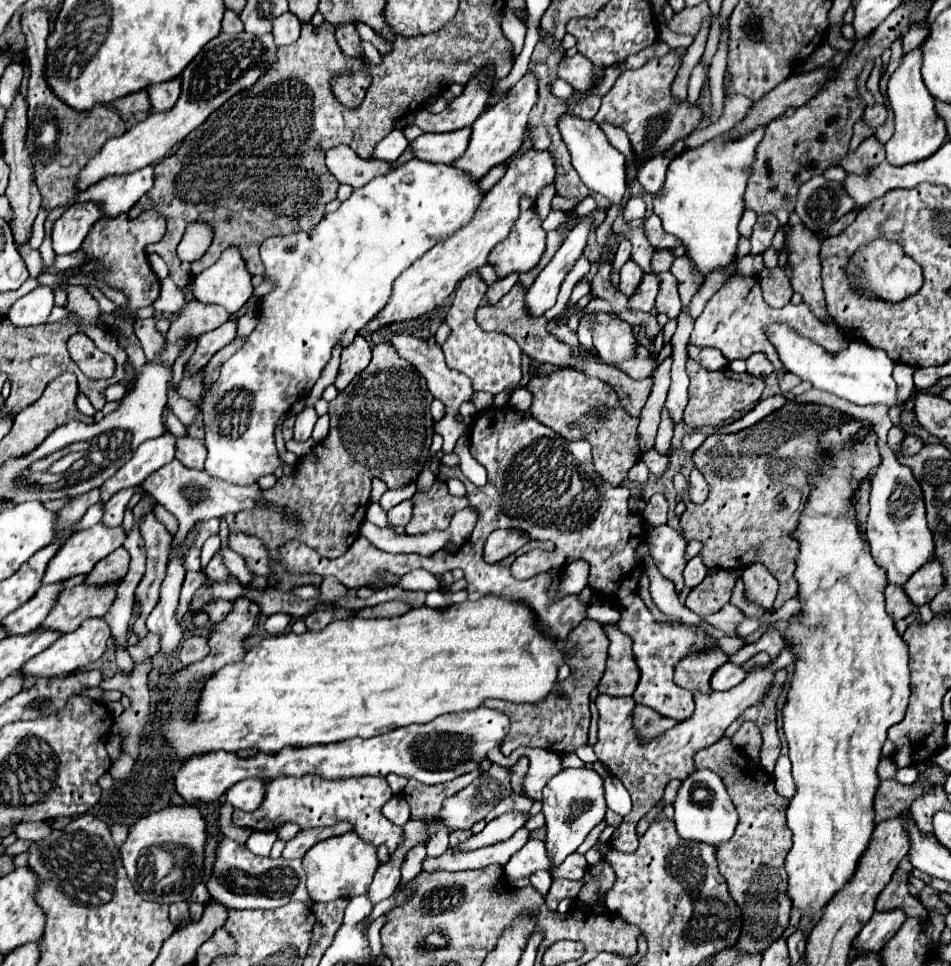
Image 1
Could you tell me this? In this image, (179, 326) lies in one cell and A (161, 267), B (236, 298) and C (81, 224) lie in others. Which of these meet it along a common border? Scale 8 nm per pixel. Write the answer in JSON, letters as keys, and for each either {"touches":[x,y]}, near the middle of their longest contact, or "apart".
{"A":"apart","B":{"touches":[210,303]},"C":"apart"}

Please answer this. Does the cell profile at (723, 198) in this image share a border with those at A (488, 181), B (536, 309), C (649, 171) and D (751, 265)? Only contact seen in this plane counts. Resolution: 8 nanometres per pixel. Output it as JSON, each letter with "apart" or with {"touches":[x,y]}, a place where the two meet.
{"A":"apart","B":"apart","C":{"touches":[665,176]},"D":{"touches":[734,266]}}

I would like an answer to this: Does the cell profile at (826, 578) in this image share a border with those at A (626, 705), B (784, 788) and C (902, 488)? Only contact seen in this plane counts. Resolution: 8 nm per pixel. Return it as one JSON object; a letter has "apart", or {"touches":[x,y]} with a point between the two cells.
{"A":{"touches":[791,653]},"B":{"touches":[793,778]},"C":{"touches":[876,439]}}

